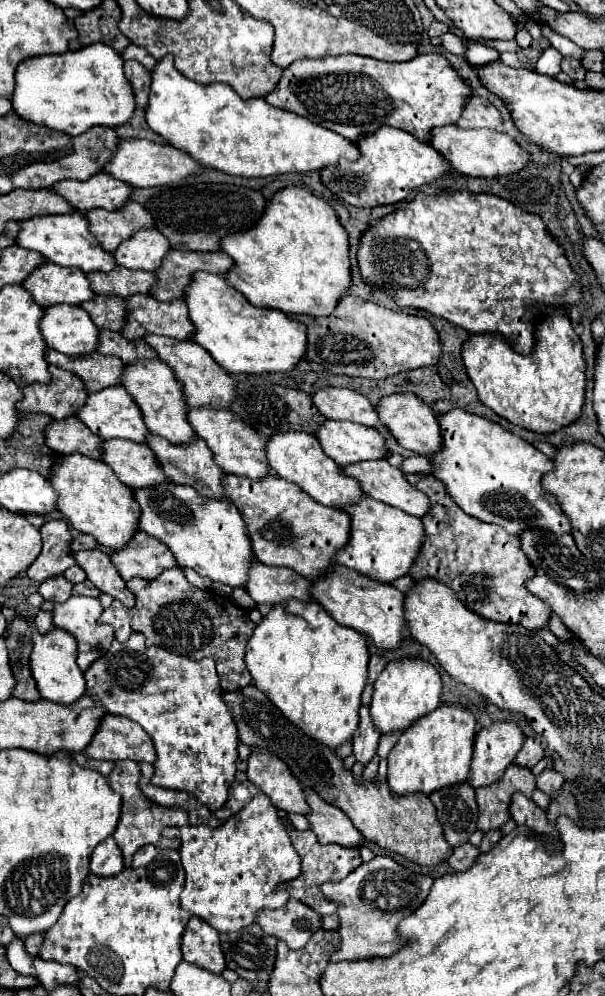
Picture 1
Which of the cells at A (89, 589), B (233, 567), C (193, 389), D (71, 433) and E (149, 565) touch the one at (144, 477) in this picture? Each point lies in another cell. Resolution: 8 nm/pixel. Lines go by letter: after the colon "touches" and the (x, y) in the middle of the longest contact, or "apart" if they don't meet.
A: apart
B: touches (151, 486)
C: apart
D: touches (101, 449)
E: apart

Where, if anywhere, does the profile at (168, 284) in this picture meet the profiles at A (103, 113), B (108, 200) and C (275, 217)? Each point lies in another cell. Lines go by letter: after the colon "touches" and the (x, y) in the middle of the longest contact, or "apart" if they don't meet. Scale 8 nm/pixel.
A: apart
B: apart
C: touches (232, 258)

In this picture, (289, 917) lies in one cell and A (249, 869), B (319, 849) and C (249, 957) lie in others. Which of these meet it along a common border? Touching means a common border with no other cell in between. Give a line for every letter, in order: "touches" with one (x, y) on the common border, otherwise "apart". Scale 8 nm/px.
A: touches (270, 909)
B: touches (308, 906)
C: touches (264, 931)

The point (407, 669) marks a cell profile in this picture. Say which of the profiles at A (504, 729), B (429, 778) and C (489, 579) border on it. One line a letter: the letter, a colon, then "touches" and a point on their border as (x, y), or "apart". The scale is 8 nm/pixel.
A: apart
B: touches (421, 717)
C: apart

